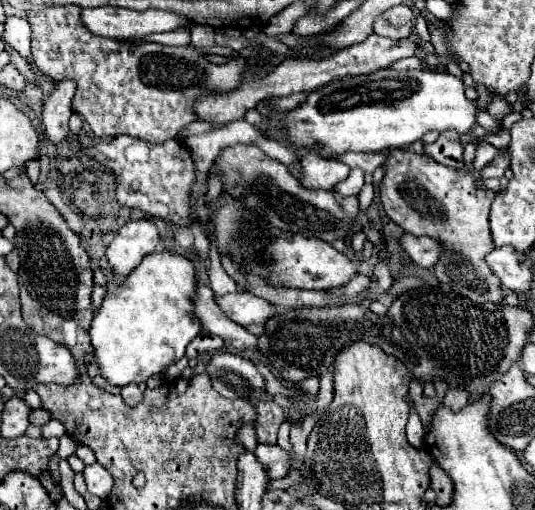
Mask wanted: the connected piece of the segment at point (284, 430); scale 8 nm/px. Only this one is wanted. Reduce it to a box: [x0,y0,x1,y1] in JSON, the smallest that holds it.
[277,422,291,458]

